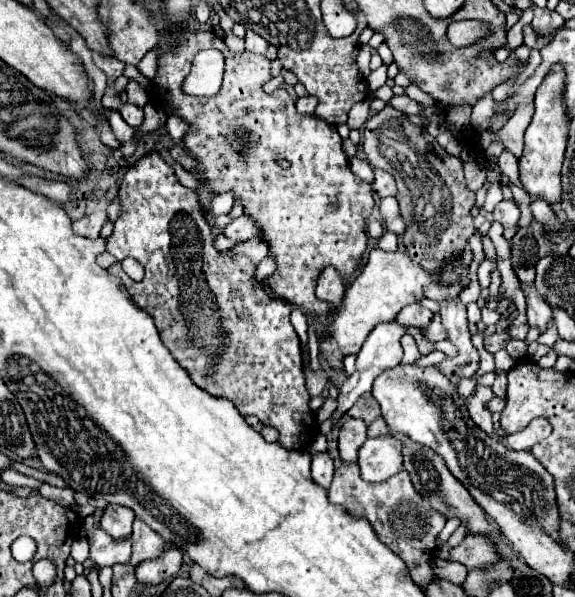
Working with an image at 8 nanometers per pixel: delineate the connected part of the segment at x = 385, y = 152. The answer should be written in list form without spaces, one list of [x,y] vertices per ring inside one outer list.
[[[386,106],[366,122],[364,152],[372,168],[382,168],[396,178],[396,198],[406,222],[402,244],[408,254],[412,254],[424,270],[436,270],[448,254],[462,254],[468,238],[476,234],[476,226],[470,216],[474,192],[466,186],[462,160],[450,156],[434,136],[424,128],[414,126],[404,112],[392,106]]]

